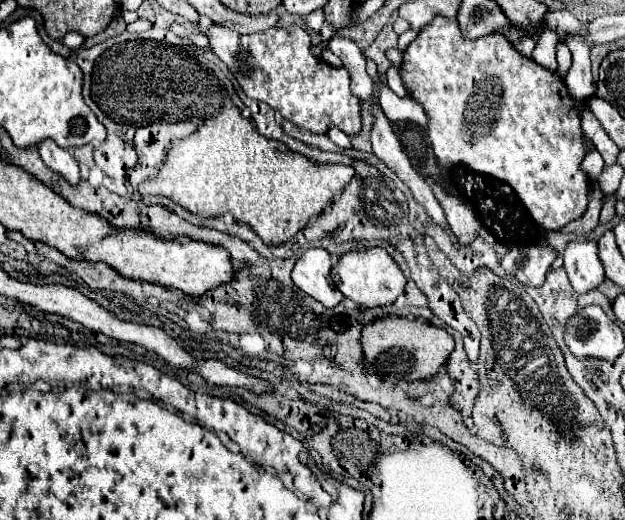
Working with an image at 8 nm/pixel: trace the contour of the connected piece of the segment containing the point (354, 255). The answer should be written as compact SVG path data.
M380 247L366 249L366 251L352 251L352 253L342 255L338 259L338 263L334 265L332 273L336 273L336 277L340 281L340 283L336 283L336 287L342 291L342 295L352 299L360 307L392 305L404 293L404 287L406 287L406 277L402 275L400 267Z

